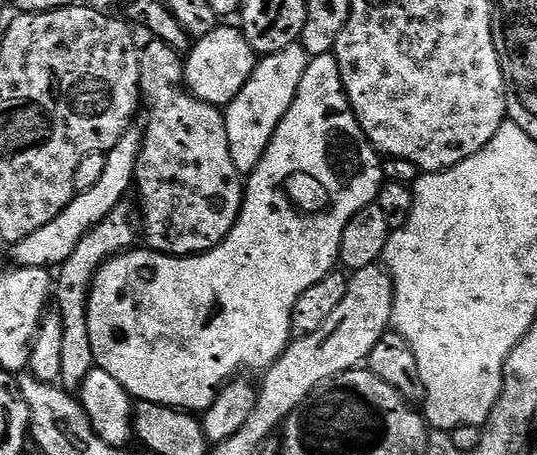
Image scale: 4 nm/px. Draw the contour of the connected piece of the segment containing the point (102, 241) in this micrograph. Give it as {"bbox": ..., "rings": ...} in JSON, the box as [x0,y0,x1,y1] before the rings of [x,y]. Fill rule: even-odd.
{"bbox":[56,200,140,392],"rings":[[[123,200],[118,206],[109,212],[108,216],[100,220],[95,227],[84,235],[83,239],[76,245],[76,250],[72,252],[68,259],[64,260],[62,265],[56,270],[56,312],[62,321],[63,334],[62,351],[61,351],[61,367],[60,367],[60,385],[67,392],[74,392],[81,387],[82,381],[88,376],[88,372],[92,372],[96,367],[94,365],[94,357],[92,356],[92,336],[88,336],[88,300],[90,299],[90,286],[94,283],[96,272],[109,260],[115,258],[116,255],[128,250],[135,249],[136,241],[140,238],[140,222],[136,217],[136,206],[133,201]]]}

